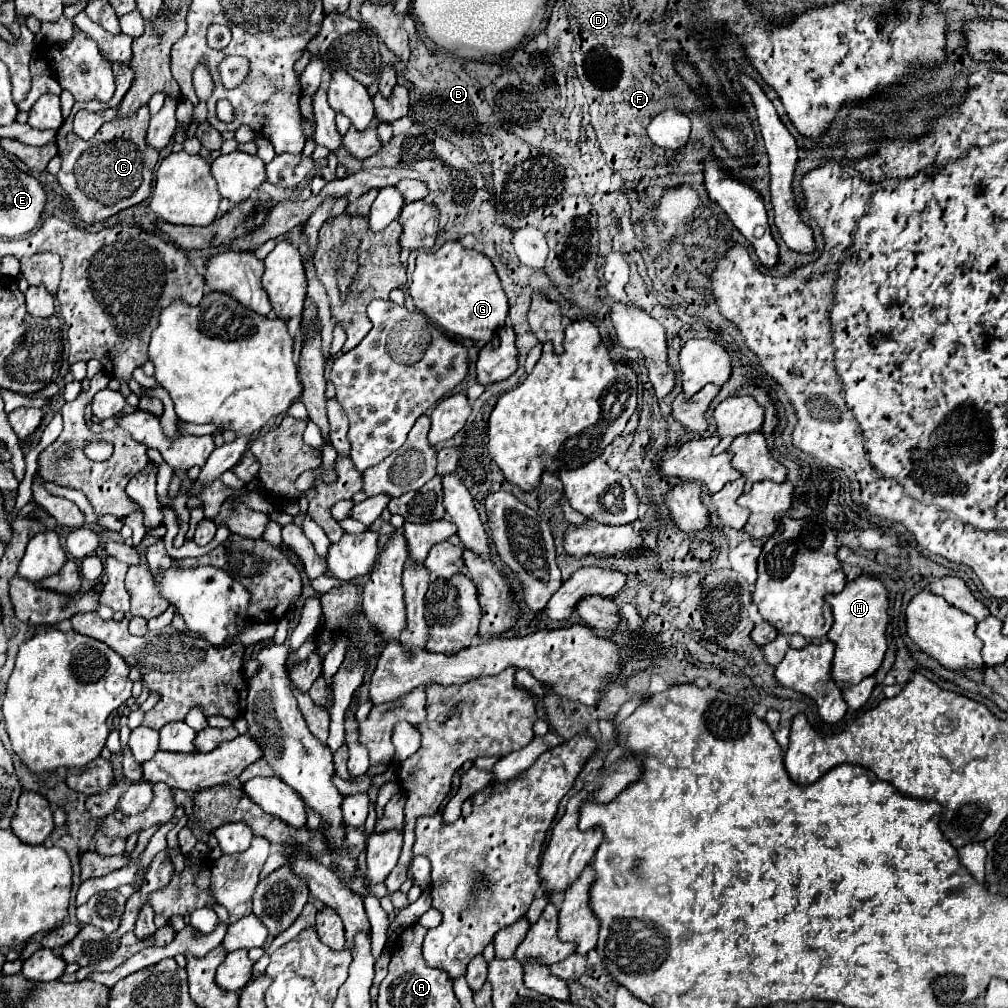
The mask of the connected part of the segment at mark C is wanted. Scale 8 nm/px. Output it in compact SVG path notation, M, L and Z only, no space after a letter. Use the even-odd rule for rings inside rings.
M113 63L113 71L115 71L115 81L117 81L117 91L115 91L113 99L103 105L101 103L75 103L69 121L65 121L61 125L61 129L57 131L57 147L59 147L59 157L63 161L61 171L57 173L57 181L63 187L63 191L69 195L79 219L89 225L109 219L111 215L147 199L151 193L153 167L159 161L157 149L151 149L151 161L149 161L149 145L145 141L145 133L149 127L149 107L147 105L143 105L137 111L137 131L127 131L125 119L119 119L119 123L121 123L121 145L119 147L93 147L99 143L113 141L113 137L119 133L99 131L91 141L83 141L71 131L71 127L73 127L71 119L79 109L107 109L107 107L117 109L119 107L123 95L129 91L129 87L133 83L133 71L129 65L121 65L121 63Z

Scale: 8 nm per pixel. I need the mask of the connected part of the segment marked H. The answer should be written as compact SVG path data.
M859 575L855 581L847 583L841 593L831 593L825 601L831 605L835 617L835 623L827 633L835 643L833 679L837 685L859 683L879 669L887 651L885 631L889 623L889 591L877 577Z

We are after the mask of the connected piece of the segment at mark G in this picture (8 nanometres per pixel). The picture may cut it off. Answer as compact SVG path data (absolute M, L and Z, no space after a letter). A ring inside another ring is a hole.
M447 241L431 255L421 253L417 257L409 295L413 297L415 307L431 321L441 325L445 333L471 339L477 345L499 345L495 331L497 327L505 325L509 305L493 263L483 253L465 249L459 241Z

